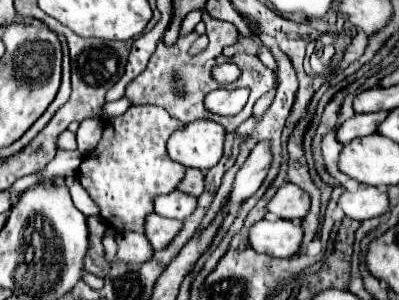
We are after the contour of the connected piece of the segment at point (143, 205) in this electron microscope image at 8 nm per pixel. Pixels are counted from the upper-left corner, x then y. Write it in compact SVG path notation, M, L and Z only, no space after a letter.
M134 106L122 116L104 122L102 140L94 152L84 154L78 180L100 206L100 214L108 226L118 232L144 232L144 218L154 212L154 196L172 192L182 180L184 166L174 164L166 154L166 140L178 126L178 120L172 120L172 124L150 124L150 118L134 118Z

